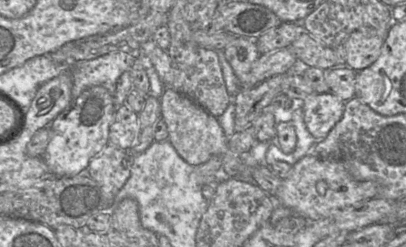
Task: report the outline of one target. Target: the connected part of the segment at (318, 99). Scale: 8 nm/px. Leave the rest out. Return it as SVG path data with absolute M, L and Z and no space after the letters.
M312 93L302 104L305 125L310 134L321 141L342 118L345 102L332 93Z

